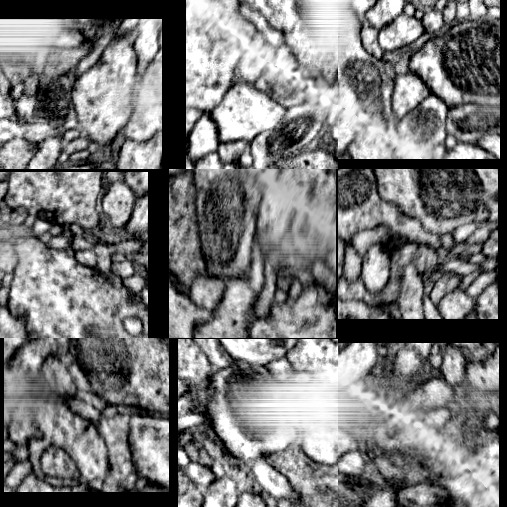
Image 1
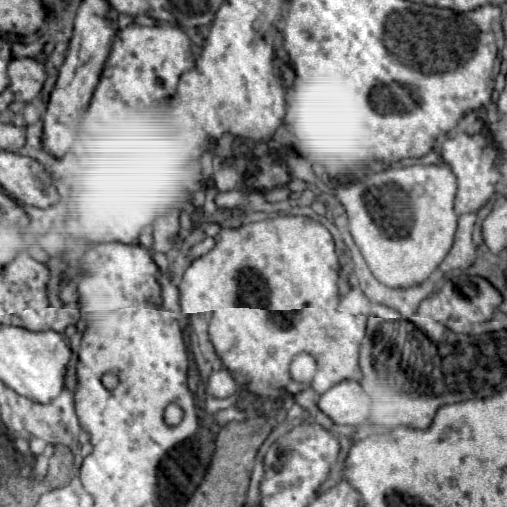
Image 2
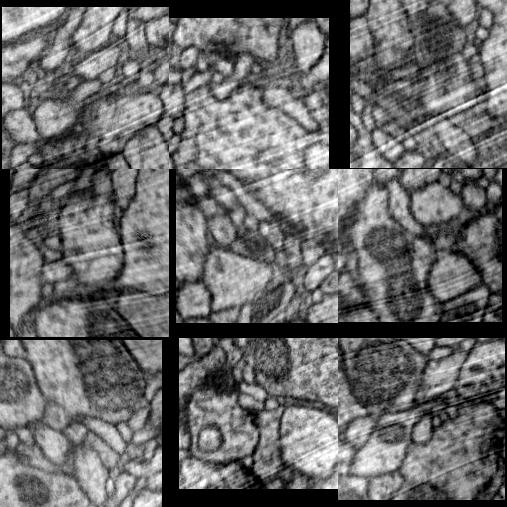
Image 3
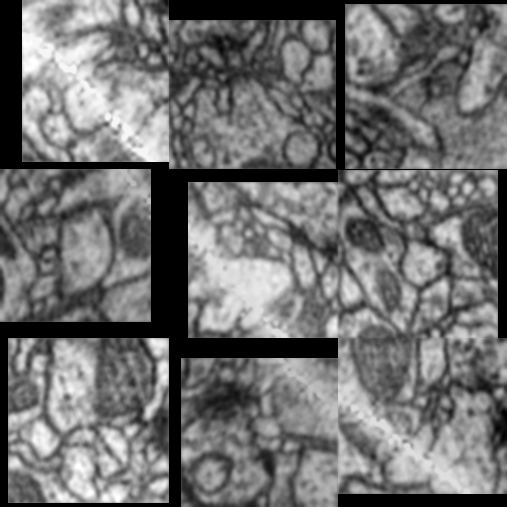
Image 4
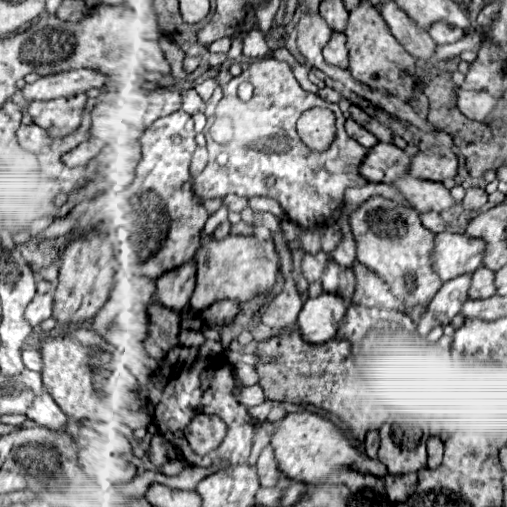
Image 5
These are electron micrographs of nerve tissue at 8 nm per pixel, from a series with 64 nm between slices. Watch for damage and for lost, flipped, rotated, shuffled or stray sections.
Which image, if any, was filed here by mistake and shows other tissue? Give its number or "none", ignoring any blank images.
2

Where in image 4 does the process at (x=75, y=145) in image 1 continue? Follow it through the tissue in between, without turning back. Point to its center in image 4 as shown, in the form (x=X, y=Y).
(x=47, y=285)

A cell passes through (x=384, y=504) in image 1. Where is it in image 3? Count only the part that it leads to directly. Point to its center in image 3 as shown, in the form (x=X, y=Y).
(x=20, y=152)

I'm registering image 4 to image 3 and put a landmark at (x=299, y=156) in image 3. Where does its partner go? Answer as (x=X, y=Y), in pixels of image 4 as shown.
(x=286, y=143)

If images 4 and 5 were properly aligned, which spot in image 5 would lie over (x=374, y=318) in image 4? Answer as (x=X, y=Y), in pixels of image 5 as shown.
(x=385, y=313)

